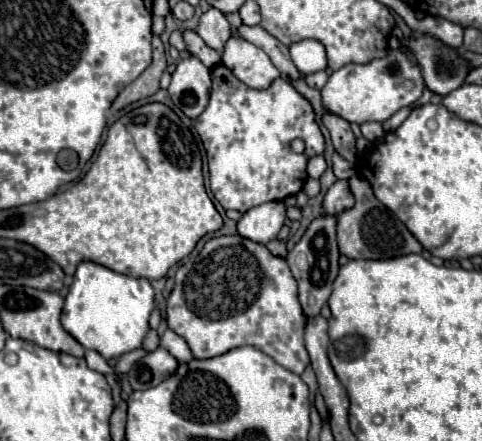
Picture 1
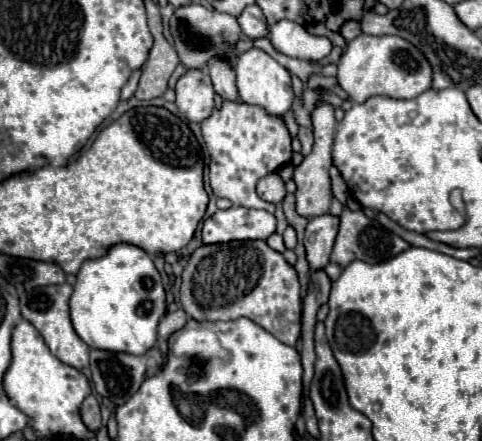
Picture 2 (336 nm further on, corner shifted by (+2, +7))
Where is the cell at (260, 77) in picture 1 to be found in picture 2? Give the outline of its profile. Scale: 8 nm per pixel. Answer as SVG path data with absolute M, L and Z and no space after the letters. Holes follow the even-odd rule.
M251 48L243 54L237 56L235 60L235 72L237 72L237 88L239 88L239 98L247 104L257 104L265 108L269 114L283 116L291 104L293 104L293 90L291 90L291 74L277 62L273 60L267 52L259 48Z

